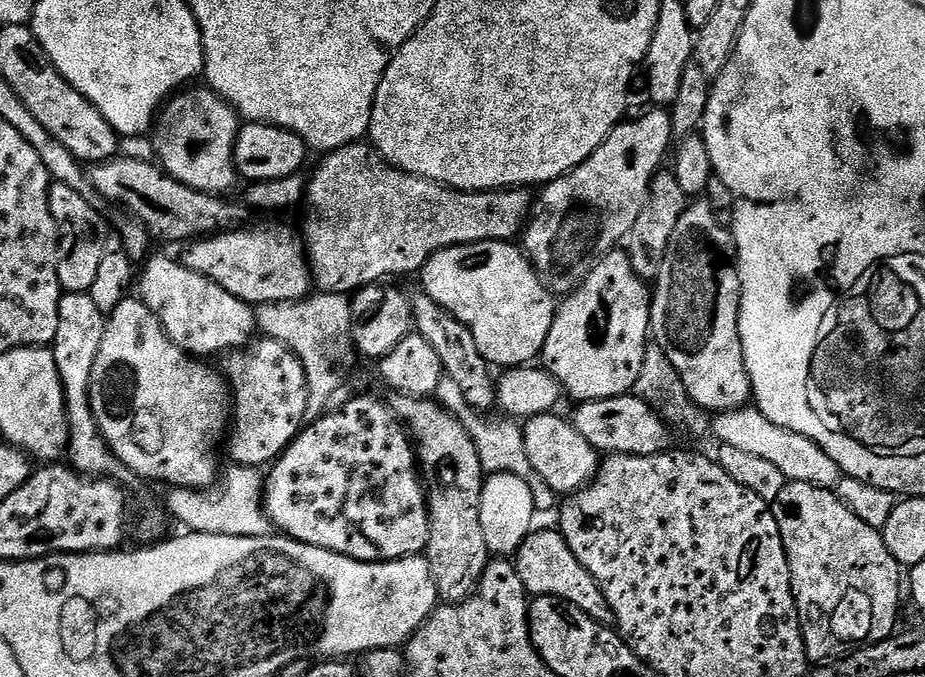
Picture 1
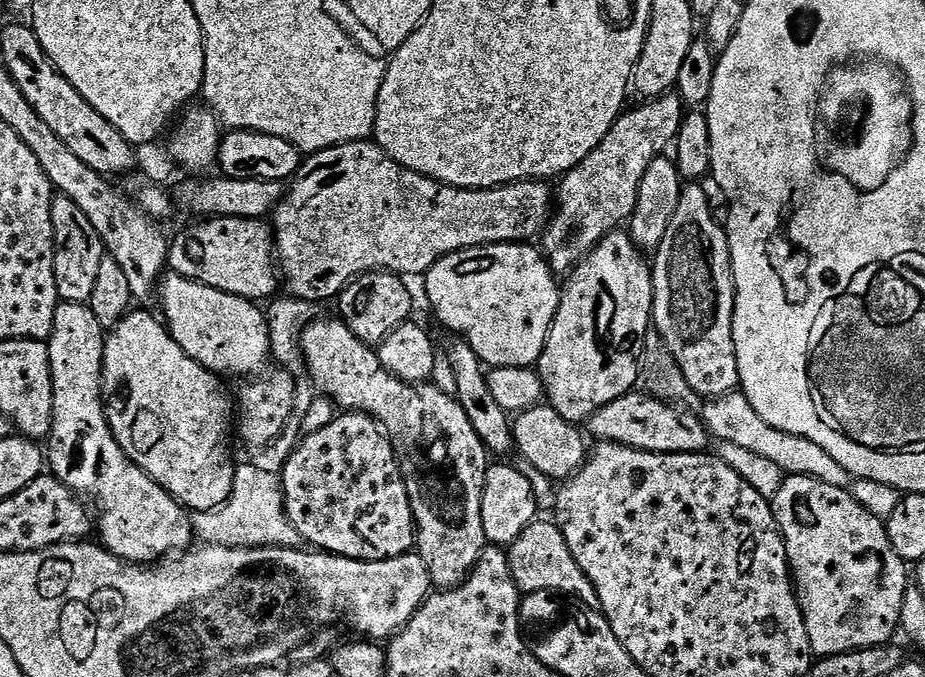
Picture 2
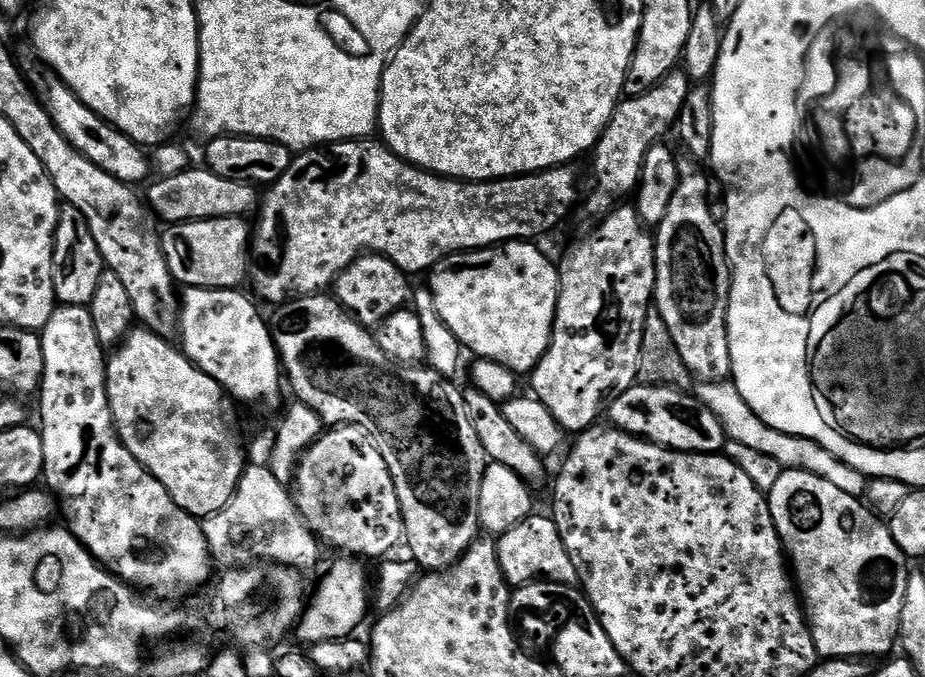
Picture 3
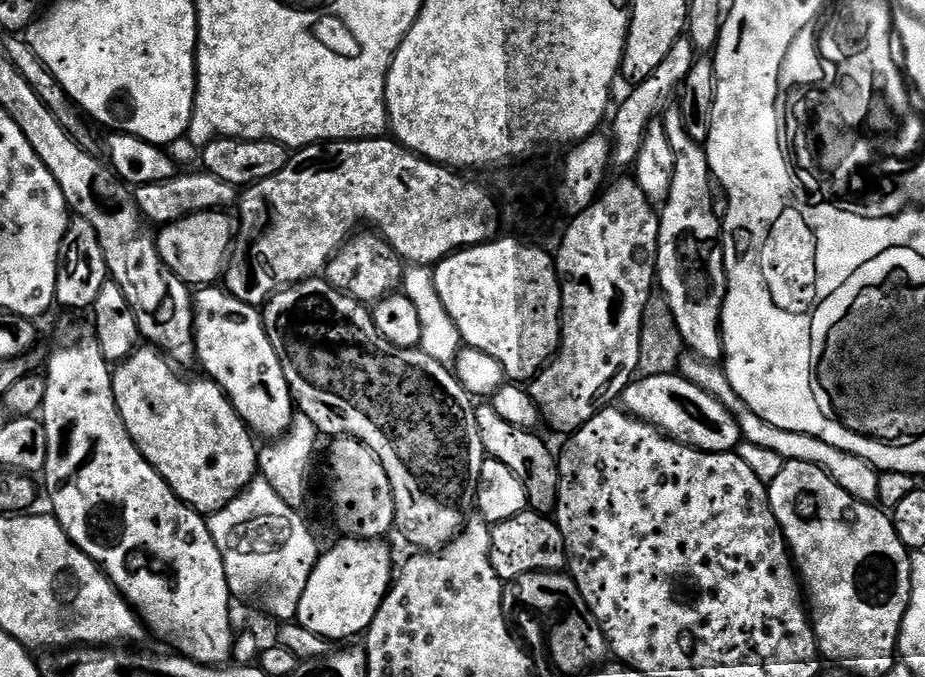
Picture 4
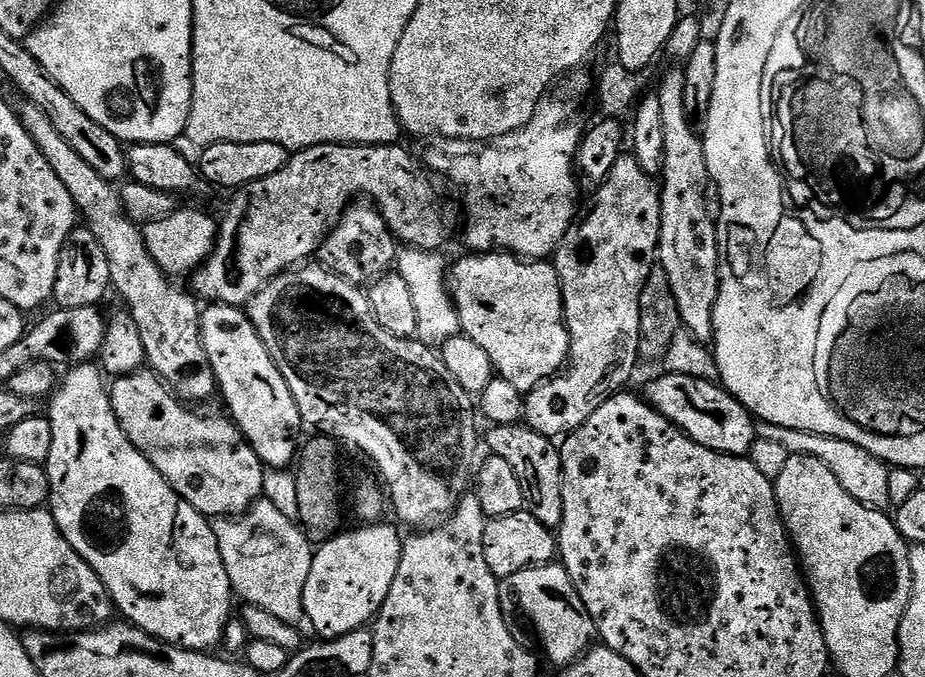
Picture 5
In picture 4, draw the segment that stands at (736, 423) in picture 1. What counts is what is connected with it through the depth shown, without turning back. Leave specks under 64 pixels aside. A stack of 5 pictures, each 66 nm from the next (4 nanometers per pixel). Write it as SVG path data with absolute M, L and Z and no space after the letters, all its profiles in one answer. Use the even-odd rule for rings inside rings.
M685 354L680 357L678 372L690 382L694 382L694 386L698 386L714 398L718 398L718 402L722 402L722 406L726 406L726 410L730 410L730 414L734 414L740 427L741 437L745 441L765 450L772 450L785 461L797 460L818 466L826 475L834 478L834 482L838 482L838 486L842 486L842 490L846 490L846 494L850 494L855 500L865 502L876 500L880 489L880 472L877 469L854 454L846 454L834 446L826 446L826 442L822 442L818 438L790 430L778 430L778 426L770 426L765 420L758 418L758 414L754 414L750 410L750 406L746 406L746 402L742 402L742 398L738 398L734 386L730 386L728 375L724 373L724 369L719 363L700 360L697 356Z

